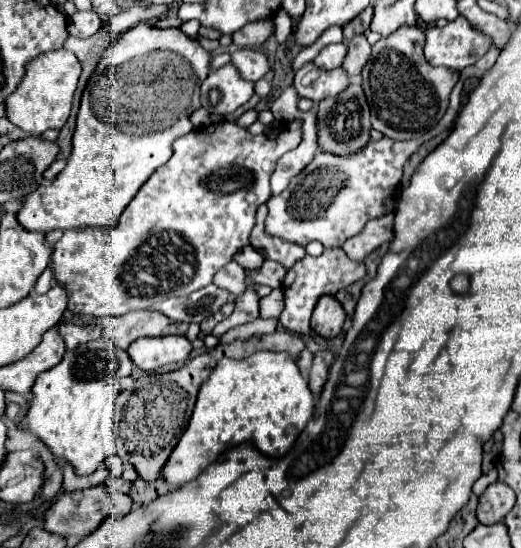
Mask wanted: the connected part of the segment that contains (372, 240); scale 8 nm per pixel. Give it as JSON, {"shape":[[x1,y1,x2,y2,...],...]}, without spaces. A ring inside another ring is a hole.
{"shape":[[385,215,369,221,359,235,353,235,343,243,343,251,351,261,363,261,381,243,393,239,393,215]]}

